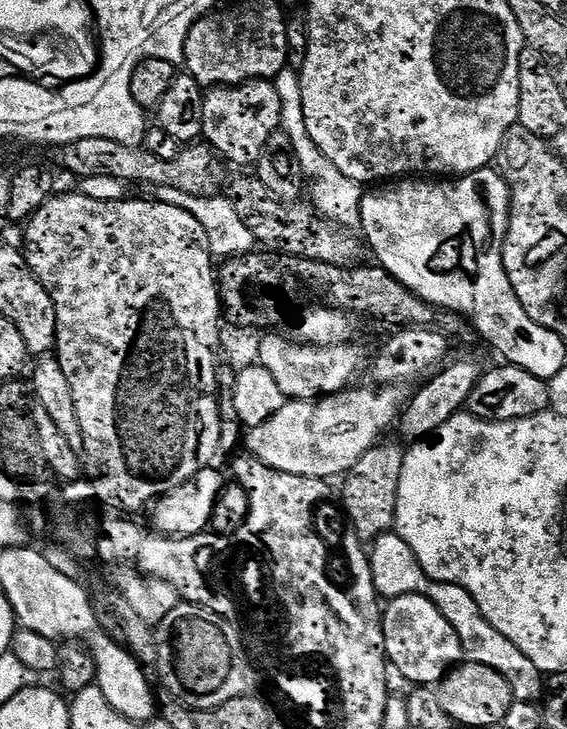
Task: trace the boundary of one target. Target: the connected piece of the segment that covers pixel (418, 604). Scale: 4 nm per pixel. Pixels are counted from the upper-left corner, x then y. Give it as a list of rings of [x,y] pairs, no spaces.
[[[410,593],[389,599],[384,613],[387,657],[412,686],[436,686],[465,659],[458,630],[428,596]]]

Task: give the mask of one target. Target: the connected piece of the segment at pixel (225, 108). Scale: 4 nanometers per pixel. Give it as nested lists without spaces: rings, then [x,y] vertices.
[[[250,80],[246,84],[235,85],[231,90],[212,90],[207,93],[204,101],[203,139],[212,145],[225,161],[232,164],[252,164],[256,159],[259,161],[273,143],[272,135],[279,130],[280,119],[284,116],[284,100],[274,85],[272,80]]]

